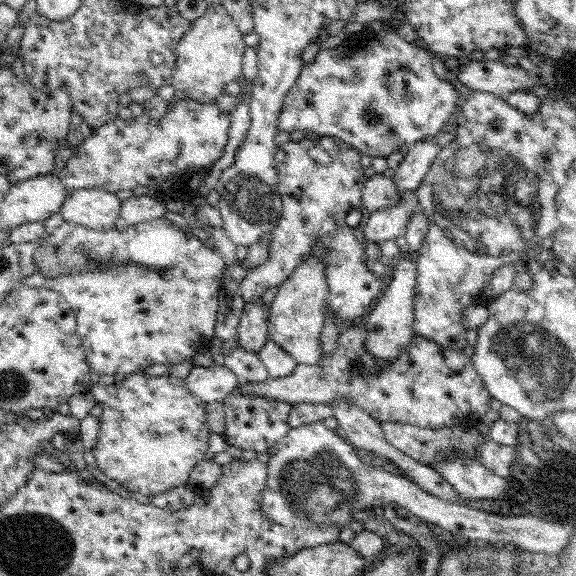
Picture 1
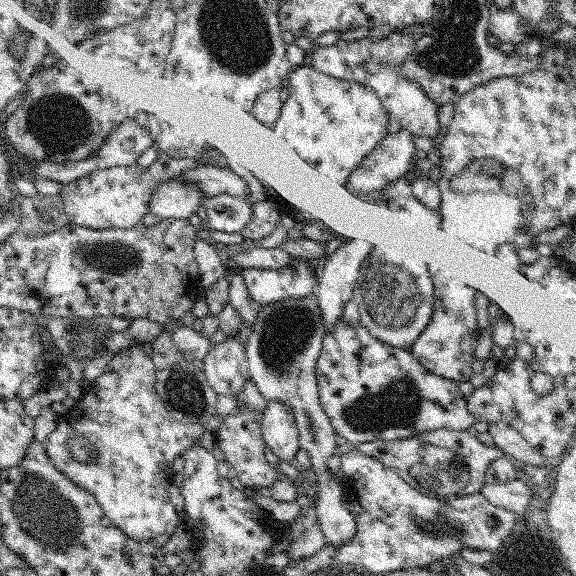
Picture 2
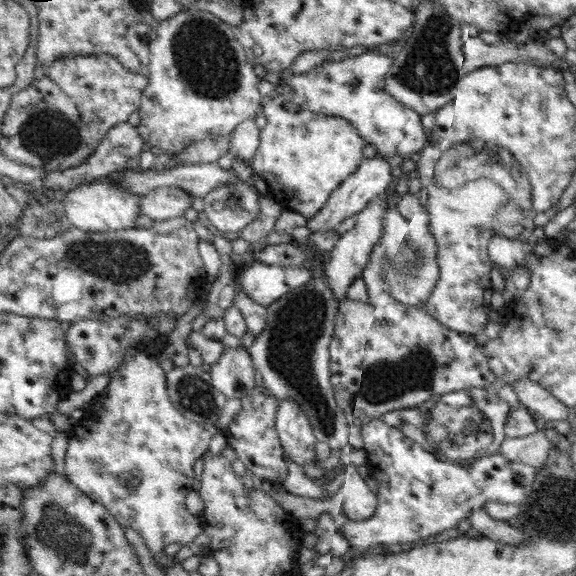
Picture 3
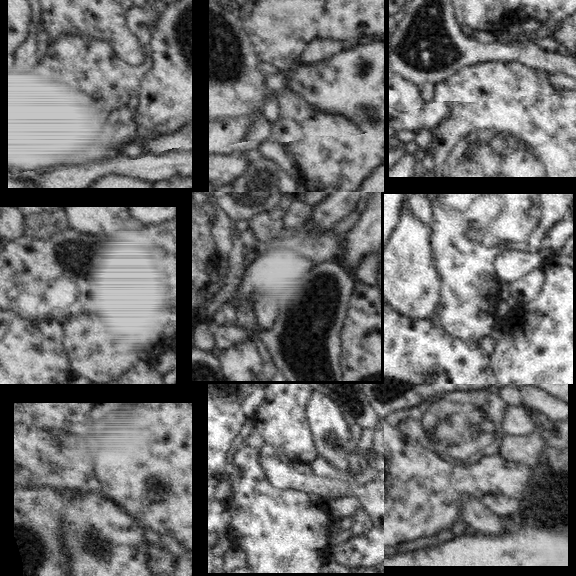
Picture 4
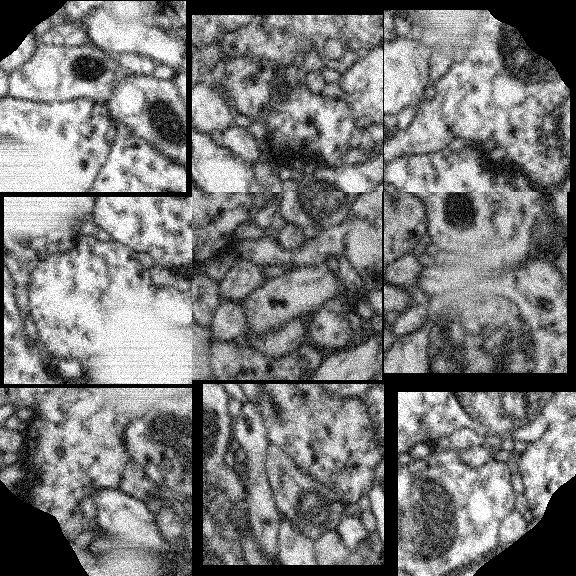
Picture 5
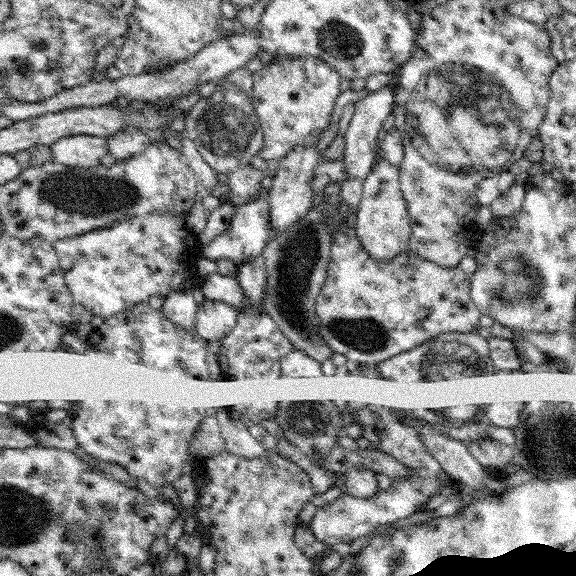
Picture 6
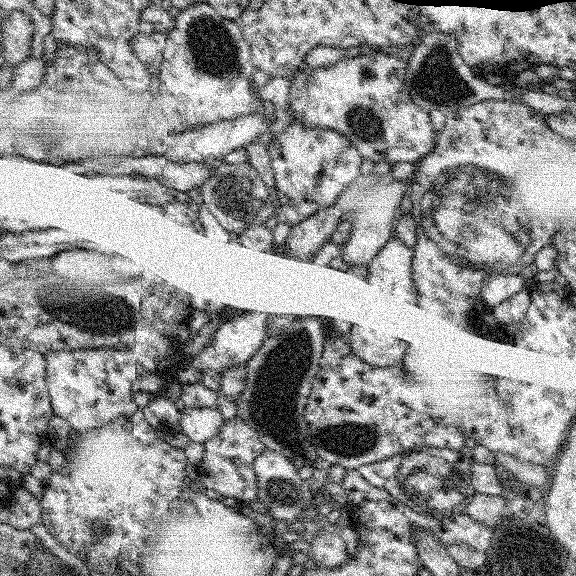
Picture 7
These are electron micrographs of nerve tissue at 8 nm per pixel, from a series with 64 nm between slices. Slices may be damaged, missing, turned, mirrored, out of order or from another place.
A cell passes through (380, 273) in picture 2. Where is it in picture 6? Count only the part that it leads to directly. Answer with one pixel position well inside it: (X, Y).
(383, 224)

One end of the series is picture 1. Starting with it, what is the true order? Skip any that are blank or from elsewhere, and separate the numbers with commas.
1, 5, 6, 7, 4, 3, 2

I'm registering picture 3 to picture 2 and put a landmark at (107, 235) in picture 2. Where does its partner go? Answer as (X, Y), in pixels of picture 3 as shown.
(108, 238)

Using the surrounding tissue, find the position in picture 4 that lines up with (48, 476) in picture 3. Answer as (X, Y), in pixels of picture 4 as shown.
(75, 483)

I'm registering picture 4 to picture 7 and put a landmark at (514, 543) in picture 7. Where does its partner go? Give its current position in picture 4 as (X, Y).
(546, 482)

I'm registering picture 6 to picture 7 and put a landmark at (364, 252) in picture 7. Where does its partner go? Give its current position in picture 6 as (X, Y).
(353, 171)

